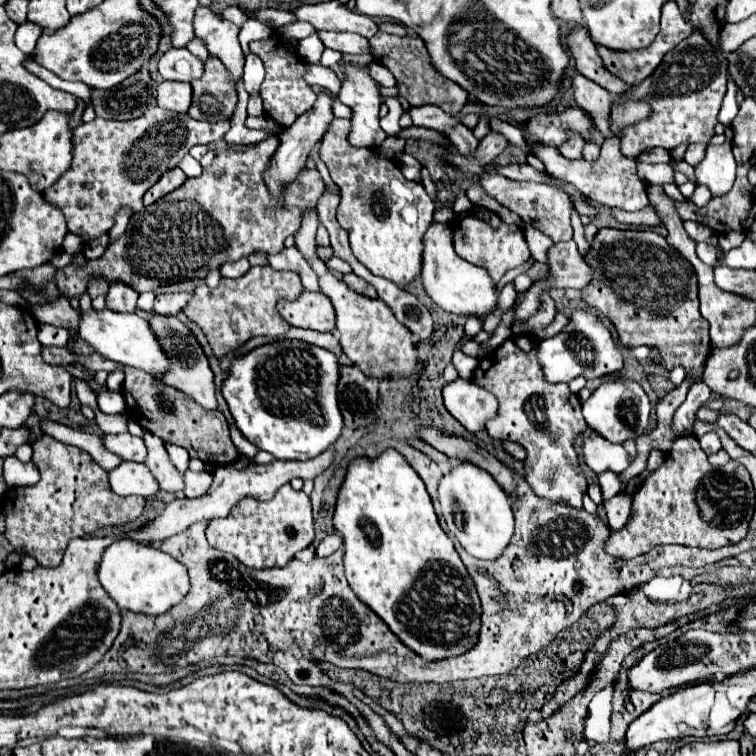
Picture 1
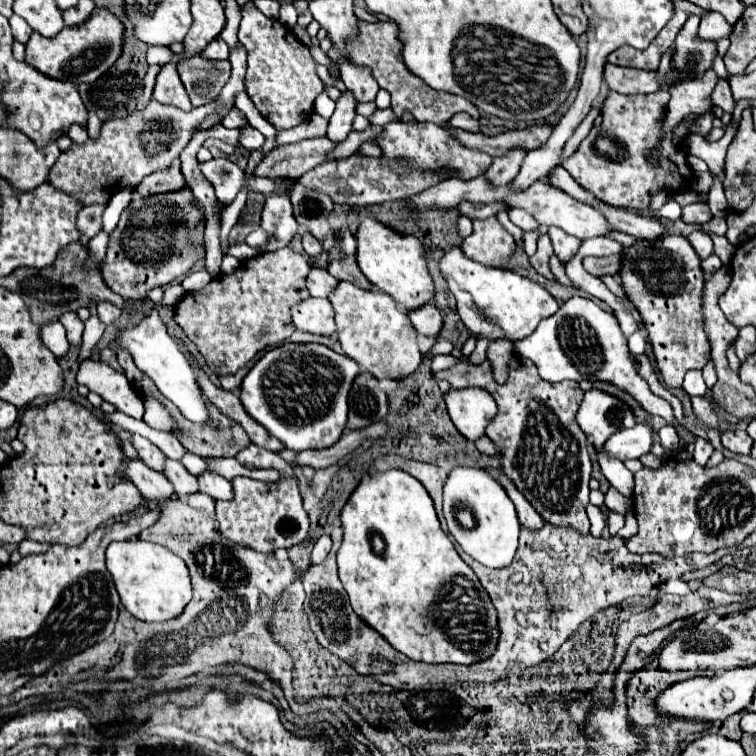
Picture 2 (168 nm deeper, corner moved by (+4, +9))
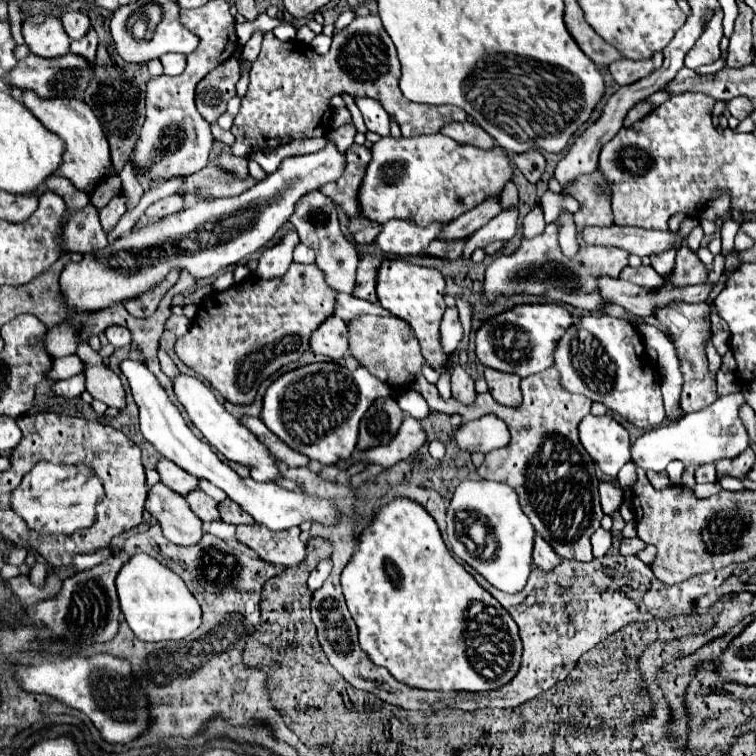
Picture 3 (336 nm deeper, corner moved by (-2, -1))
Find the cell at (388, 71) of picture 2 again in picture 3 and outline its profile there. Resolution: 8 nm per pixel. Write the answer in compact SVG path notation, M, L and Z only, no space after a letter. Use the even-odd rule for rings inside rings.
M378 15L356 17L348 27L334 35L326 55L314 53L300 41L278 41L272 33L264 35L258 59L250 69L250 87L234 119L232 135L236 137L232 155L250 159L264 147L280 147L294 139L326 135L334 111L330 99L348 93L354 99L372 97L398 123L404 137L438 133L446 123L466 121L466 113L452 105L416 105L404 99L398 89L400 61L390 35L384 31Z

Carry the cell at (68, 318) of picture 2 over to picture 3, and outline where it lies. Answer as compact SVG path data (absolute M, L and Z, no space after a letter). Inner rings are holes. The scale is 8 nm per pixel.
M88 343L78 347L78 357L86 365L86 369L82 371L86 377L86 391L94 399L106 403L108 407L124 409L126 407L126 393L124 393L120 377L116 373L112 373L102 363L102 357L98 353L94 353Z

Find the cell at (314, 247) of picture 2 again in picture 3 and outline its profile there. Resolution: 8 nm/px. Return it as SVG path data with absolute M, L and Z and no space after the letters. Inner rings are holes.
M300 243L300 245L294 249L294 261L296 261L296 263L308 265L308 263L314 263L314 259L316 259L316 255L314 255L314 251L312 251L310 247L306 247L306 245Z

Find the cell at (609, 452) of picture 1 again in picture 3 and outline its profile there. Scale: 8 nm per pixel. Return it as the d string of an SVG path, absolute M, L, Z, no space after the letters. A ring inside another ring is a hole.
M736 391L726 397L720 397L712 405L704 407L702 411L688 413L684 415L678 423L674 425L664 425L656 427L652 431L646 431L642 437L636 439L632 445L632 461L642 467L642 469L652 469L652 471L664 471L670 461L682 461L686 467L688 465L706 465L706 463L716 463L720 459L734 459L744 449L748 449L748 433L746 427L742 425L738 417L738 407L746 403L744 393Z

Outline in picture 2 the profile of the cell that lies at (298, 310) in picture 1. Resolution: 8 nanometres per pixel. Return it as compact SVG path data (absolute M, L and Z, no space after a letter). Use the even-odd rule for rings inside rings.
M308 297L290 309L292 321L296 329L316 333L316 335L332 335L336 331L334 325L334 311L328 299Z

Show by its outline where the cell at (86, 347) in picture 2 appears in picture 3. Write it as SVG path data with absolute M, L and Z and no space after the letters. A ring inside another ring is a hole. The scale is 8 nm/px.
M76 375L76 377L72 377L72 379L58 381L58 383L54 383L50 389L52 389L52 393L54 393L56 397L74 399L74 397L78 397L78 395L84 391L84 375Z

